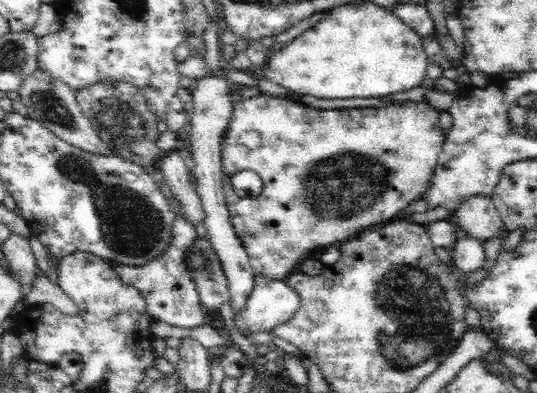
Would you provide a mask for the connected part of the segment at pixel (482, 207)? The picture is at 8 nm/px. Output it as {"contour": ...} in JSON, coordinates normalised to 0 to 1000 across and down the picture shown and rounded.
{"contour":[[[873,504],[847,539],[842,539],[847,575],[870,606],[896,621],[933,601],[939,565],[912,504]]]}

